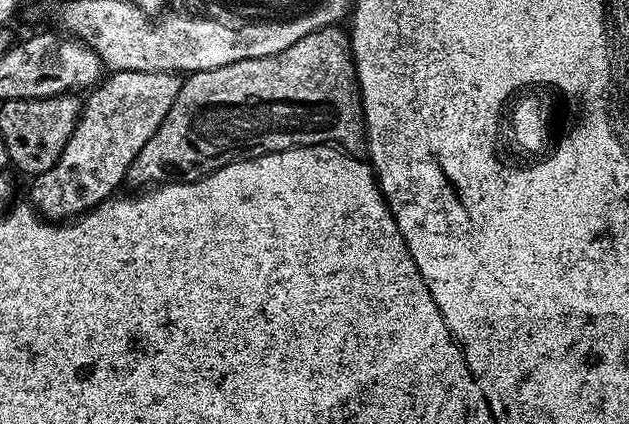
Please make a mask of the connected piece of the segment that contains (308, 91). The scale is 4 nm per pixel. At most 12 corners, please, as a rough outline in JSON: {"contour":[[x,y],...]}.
{"contour":[[351,37],[190,73],[126,183],[367,150]]}

